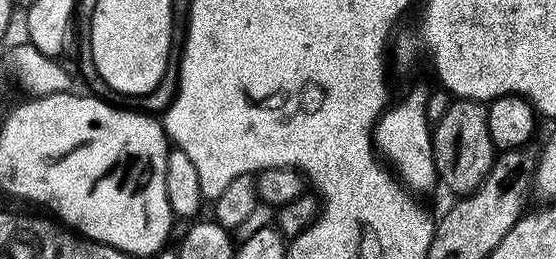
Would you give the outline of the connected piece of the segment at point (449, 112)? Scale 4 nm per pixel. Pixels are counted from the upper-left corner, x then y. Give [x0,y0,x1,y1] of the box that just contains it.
[430,99,496,196]

